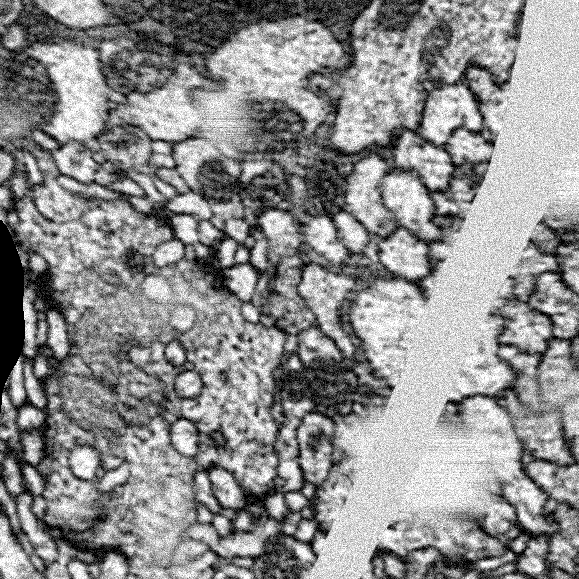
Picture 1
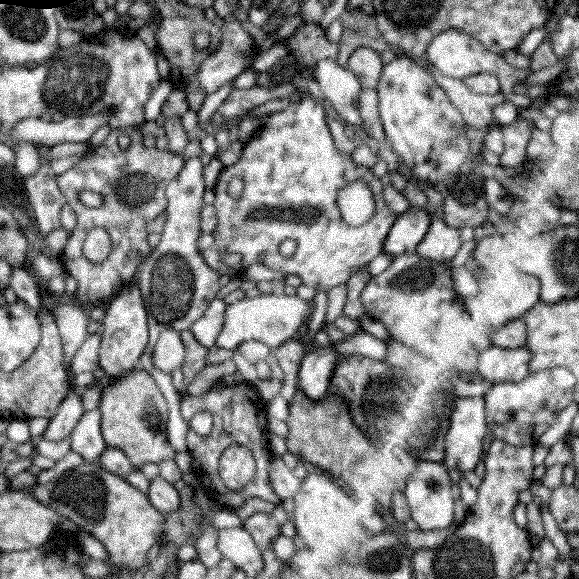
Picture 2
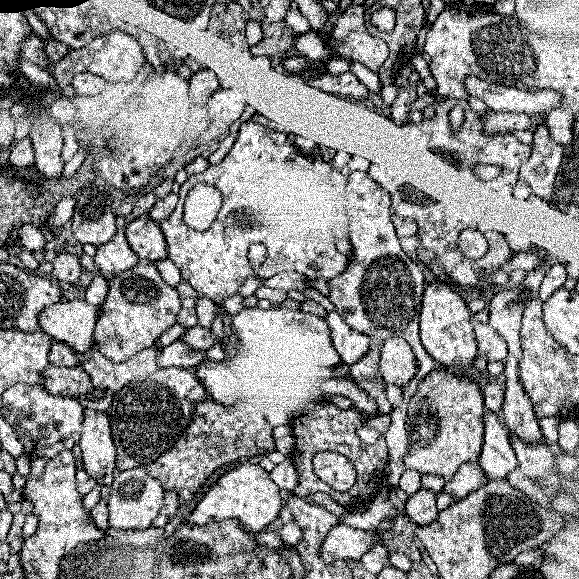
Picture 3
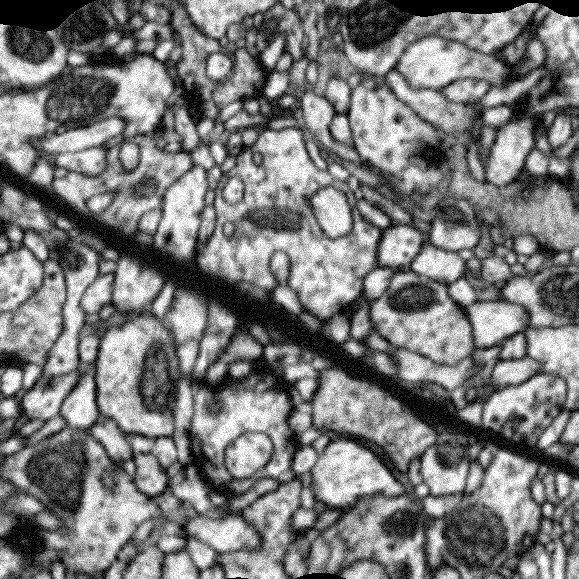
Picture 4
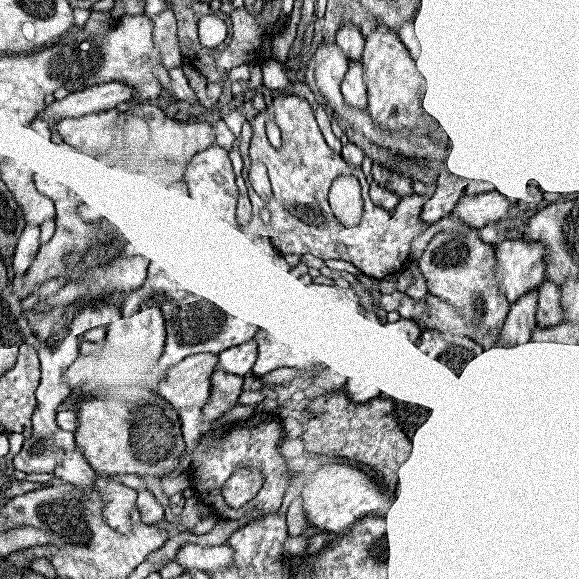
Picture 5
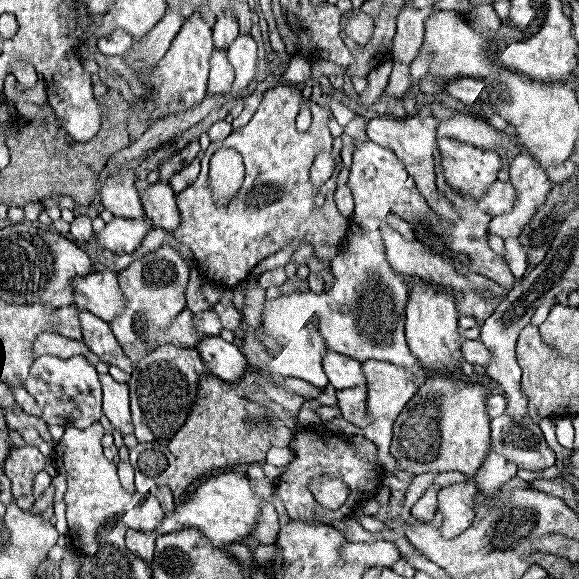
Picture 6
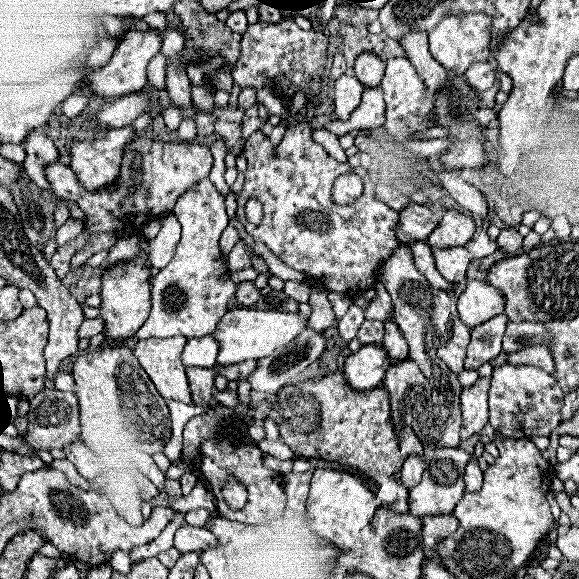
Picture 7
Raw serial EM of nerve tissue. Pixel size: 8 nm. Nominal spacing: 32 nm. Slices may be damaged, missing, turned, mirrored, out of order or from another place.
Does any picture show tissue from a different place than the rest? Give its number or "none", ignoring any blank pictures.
1

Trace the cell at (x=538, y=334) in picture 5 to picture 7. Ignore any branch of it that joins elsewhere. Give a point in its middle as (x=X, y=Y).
(x=534, y=356)

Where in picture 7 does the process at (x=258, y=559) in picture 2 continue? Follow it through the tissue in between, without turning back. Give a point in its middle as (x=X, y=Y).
(x=188, y=538)

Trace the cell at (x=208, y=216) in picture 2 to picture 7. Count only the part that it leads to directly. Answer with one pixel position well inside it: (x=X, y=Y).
(x=229, y=238)

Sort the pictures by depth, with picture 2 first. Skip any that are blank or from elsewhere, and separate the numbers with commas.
2, 3, 4, 5, 6, 7

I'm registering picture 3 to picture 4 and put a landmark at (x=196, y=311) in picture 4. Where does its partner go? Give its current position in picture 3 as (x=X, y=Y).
(x=391, y=368)

